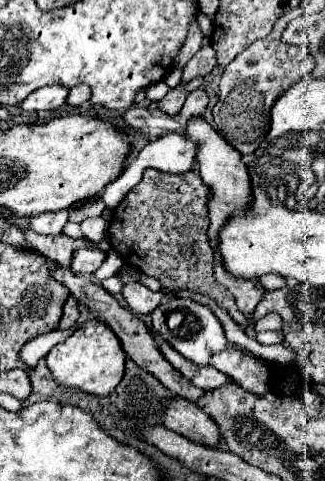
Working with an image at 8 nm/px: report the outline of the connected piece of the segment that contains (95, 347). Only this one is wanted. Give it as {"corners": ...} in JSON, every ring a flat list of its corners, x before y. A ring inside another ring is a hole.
{"corners":[[95,323,95,331,85,335,81,327,73,331,63,343,57,343,47,355,45,363,53,375,53,379,63,387,75,387,87,395,107,397,119,385,125,371,125,351,121,349,119,339,105,323]]}

